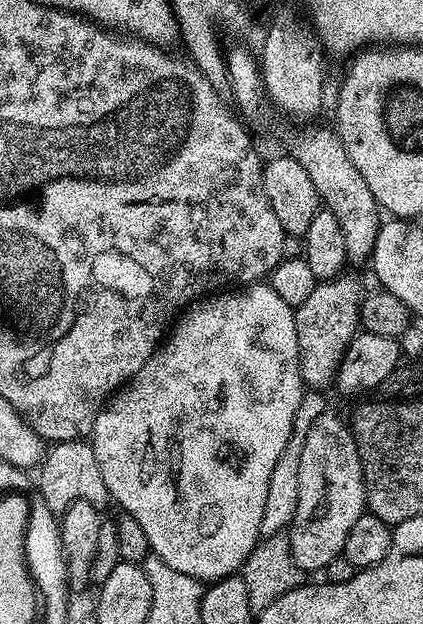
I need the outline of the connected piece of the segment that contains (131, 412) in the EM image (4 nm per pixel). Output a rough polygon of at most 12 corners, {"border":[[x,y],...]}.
{"border":[[270,284],[198,298],[97,415],[108,498],[204,583],[304,392]]}

